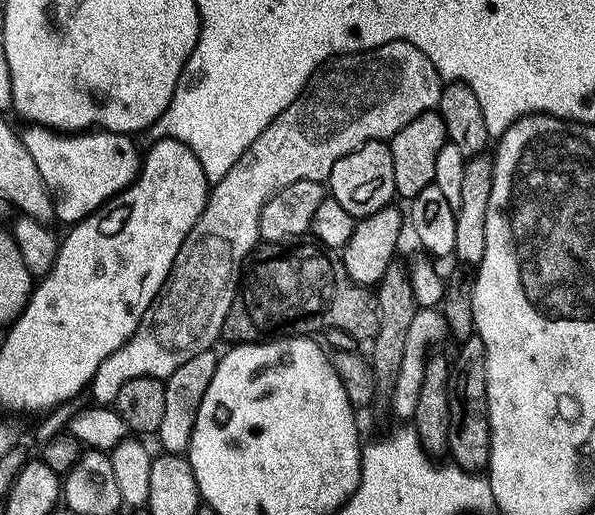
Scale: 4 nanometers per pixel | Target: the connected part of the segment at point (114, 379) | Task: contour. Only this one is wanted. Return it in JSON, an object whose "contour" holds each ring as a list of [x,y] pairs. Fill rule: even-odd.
{"contour":[[[389,42],[383,46],[377,46],[375,50],[359,52],[355,55],[340,54],[337,58],[330,59],[325,66],[320,66],[318,72],[310,77],[310,81],[307,82],[306,87],[302,90],[301,96],[292,104],[288,104],[288,108],[284,112],[280,112],[280,116],[276,116],[276,120],[272,120],[272,124],[268,124],[268,128],[264,128],[264,132],[260,132],[260,136],[256,136],[256,140],[248,147],[246,154],[240,156],[240,160],[236,160],[236,164],[232,164],[232,168],[224,171],[221,175],[223,178],[218,183],[216,181],[213,183],[210,198],[206,201],[204,212],[188,232],[184,244],[180,244],[180,252],[176,252],[176,260],[172,264],[172,268],[168,272],[160,292],[154,297],[152,304],[144,312],[136,332],[119,350],[112,352],[112,356],[108,356],[108,360],[104,360],[104,364],[100,364],[100,368],[94,373],[92,391],[94,390],[95,399],[93,401],[98,404],[112,404],[116,400],[116,392],[128,380],[132,380],[136,376],[152,376],[153,378],[164,380],[169,374],[176,372],[176,368],[180,368],[180,364],[186,363],[187,360],[192,360],[192,356],[196,356],[196,352],[204,352],[211,349],[215,345],[213,342],[222,338],[224,316],[228,316],[228,308],[234,299],[234,291],[236,283],[240,278],[240,271],[259,245],[258,225],[260,224],[260,212],[267,200],[276,192],[288,188],[288,184],[296,184],[300,180],[316,180],[317,182],[325,183],[332,172],[332,164],[336,164],[336,160],[340,160],[340,156],[348,156],[348,152],[352,152],[369,142],[389,140],[393,138],[396,132],[400,132],[400,128],[404,128],[404,124],[412,124],[412,120],[416,120],[416,116],[420,116],[429,110],[434,110],[442,95],[443,85],[444,83],[439,78],[432,60],[428,60],[428,56],[424,56],[424,52],[420,52],[420,48],[416,48],[407,42]]]}

